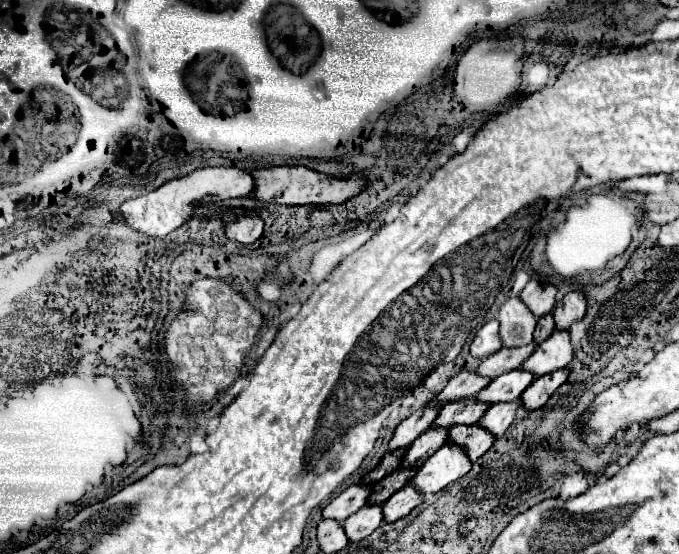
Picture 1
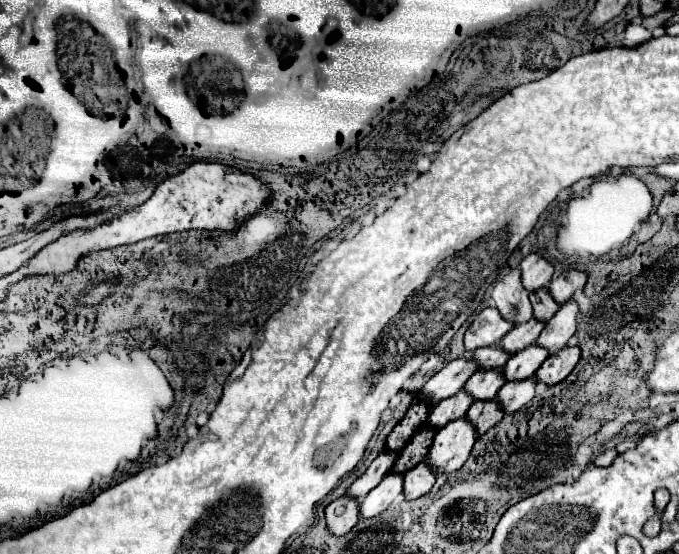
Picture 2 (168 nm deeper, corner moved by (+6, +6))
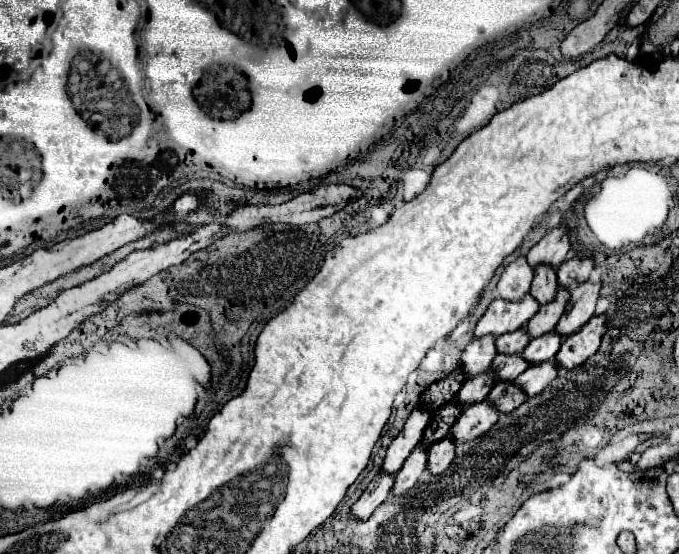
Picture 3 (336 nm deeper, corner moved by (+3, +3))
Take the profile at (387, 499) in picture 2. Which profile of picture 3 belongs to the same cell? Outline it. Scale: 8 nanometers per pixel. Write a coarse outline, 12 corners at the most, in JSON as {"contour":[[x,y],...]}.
{"contour":[[419,446],[409,454],[395,474],[393,496],[413,488],[427,464],[427,448]]}

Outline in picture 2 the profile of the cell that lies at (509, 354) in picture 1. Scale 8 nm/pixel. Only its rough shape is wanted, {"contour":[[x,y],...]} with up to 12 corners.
{"contour":[[530,319],[516,325],[500,341],[516,353],[536,343],[544,321]]}

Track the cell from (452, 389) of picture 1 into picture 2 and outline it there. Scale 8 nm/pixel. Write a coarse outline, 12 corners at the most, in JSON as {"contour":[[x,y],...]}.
{"contour":[[482,347],[478,365],[504,367],[512,357],[502,347]]}

